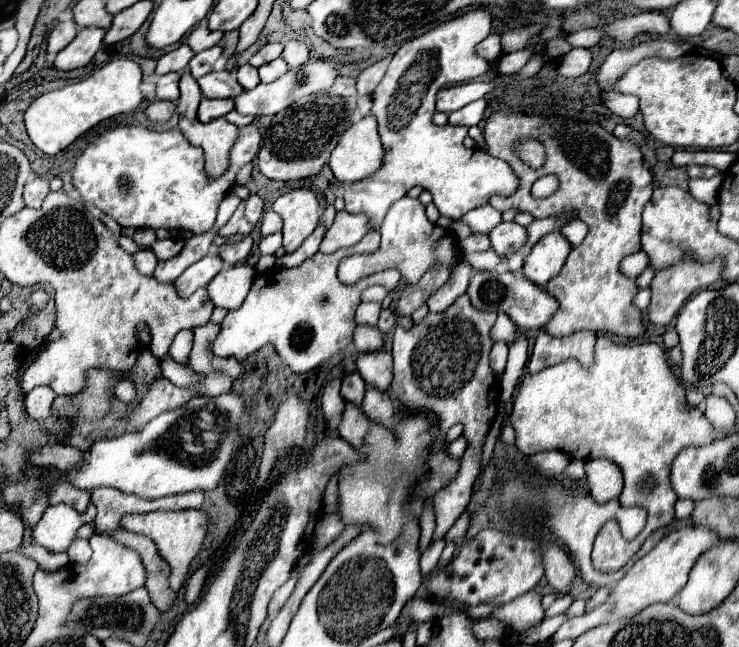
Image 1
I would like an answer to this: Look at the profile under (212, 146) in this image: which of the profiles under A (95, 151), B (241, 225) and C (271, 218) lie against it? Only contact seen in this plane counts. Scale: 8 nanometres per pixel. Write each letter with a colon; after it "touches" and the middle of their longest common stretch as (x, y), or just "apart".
A: touches (204, 154)
B: apart
C: apart

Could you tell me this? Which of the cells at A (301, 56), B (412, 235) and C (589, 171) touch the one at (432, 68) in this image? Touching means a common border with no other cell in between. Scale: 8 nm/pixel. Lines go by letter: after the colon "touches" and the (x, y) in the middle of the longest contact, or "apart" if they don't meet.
A: apart
B: touches (388, 210)
C: touches (512, 171)

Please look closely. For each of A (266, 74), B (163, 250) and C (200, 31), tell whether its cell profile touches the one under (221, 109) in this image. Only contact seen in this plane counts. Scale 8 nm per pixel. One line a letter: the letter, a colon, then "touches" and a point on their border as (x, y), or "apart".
A: apart
B: apart
C: apart

